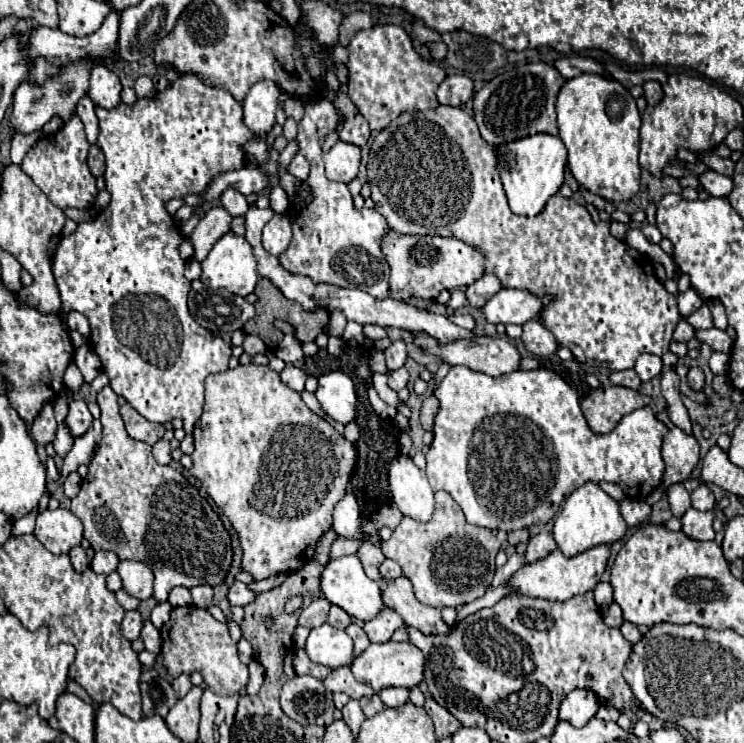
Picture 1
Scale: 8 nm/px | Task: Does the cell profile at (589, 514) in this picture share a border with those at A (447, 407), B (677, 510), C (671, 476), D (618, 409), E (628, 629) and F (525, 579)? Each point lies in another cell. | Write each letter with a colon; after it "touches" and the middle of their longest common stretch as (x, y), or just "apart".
A: touches (572, 492)
B: apart
C: apart
D: apart
E: apart
F: touches (580, 552)

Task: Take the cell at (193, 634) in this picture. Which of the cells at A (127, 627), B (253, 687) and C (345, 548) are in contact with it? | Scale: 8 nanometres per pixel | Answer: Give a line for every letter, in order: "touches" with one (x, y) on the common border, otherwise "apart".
A: apart
B: touches (248, 677)
C: apart

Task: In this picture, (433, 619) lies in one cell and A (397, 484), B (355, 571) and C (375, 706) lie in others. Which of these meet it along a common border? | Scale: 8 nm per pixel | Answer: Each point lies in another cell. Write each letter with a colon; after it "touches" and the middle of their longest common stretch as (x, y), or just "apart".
A: apart
B: touches (382, 597)
C: apart

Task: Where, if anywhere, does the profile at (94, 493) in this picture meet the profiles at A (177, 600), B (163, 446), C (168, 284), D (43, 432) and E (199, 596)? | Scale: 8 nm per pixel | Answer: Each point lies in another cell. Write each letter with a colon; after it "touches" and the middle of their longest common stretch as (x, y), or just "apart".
A: touches (176, 586)
B: touches (156, 460)
C: touches (113, 390)
D: apart
E: touches (202, 584)

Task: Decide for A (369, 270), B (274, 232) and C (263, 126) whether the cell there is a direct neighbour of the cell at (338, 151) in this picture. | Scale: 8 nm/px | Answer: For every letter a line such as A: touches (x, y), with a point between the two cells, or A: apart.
A: touches (327, 177)
B: apart
C: apart

